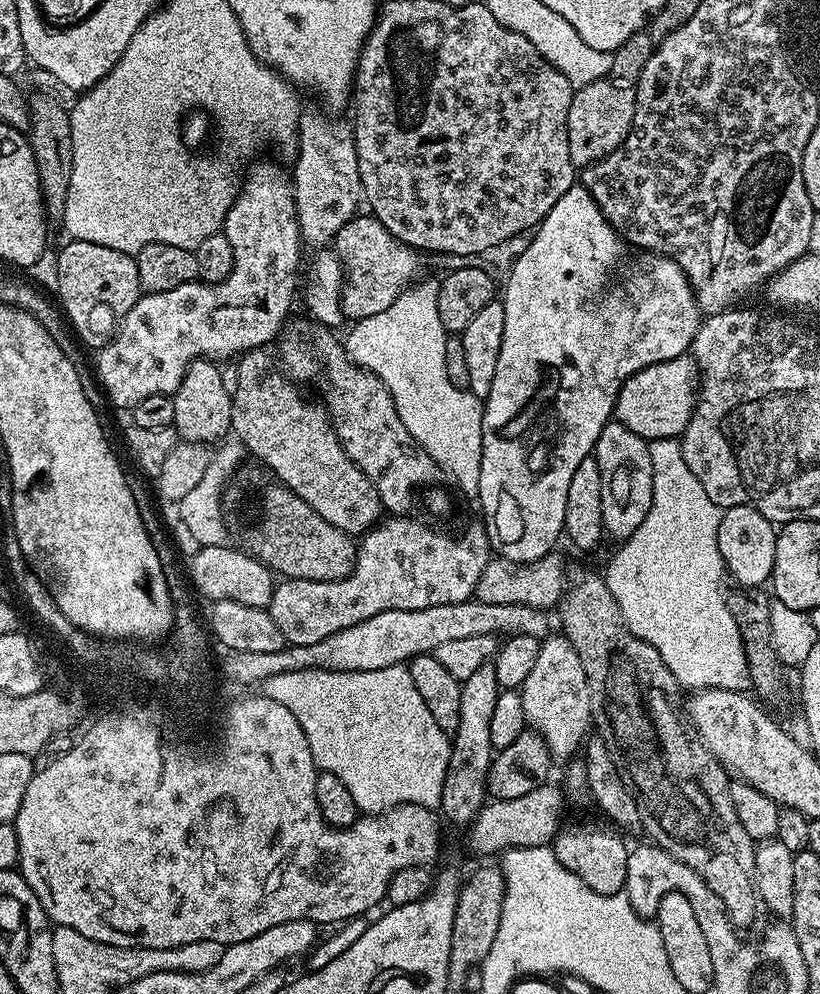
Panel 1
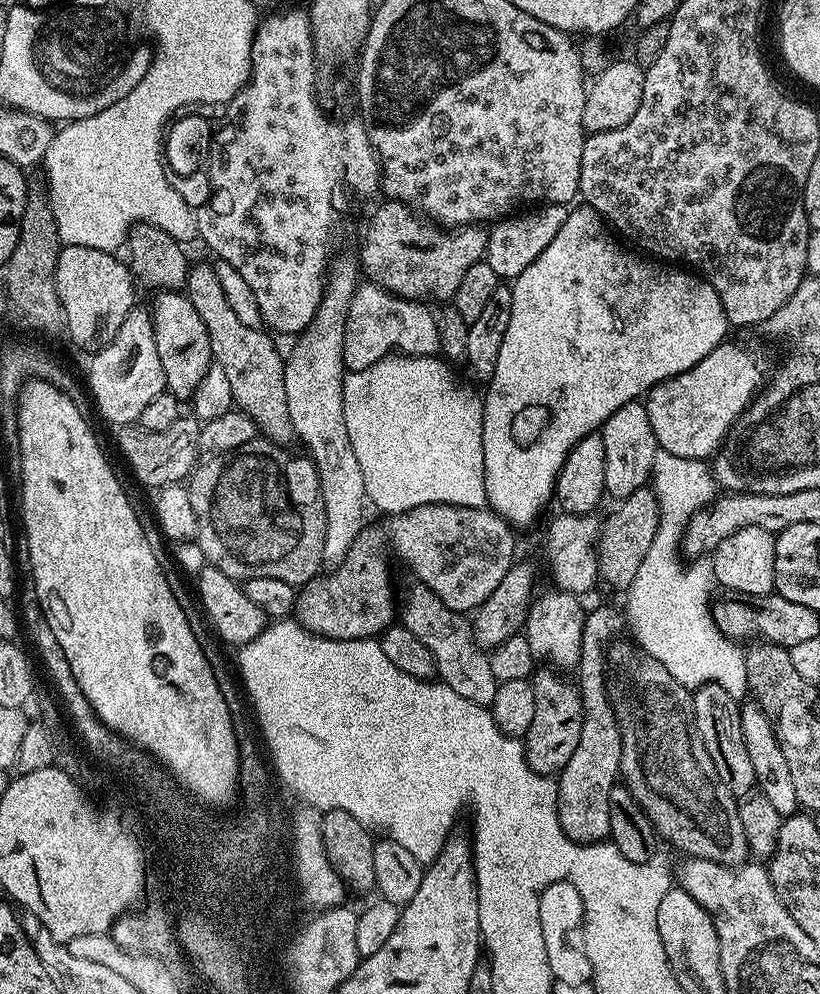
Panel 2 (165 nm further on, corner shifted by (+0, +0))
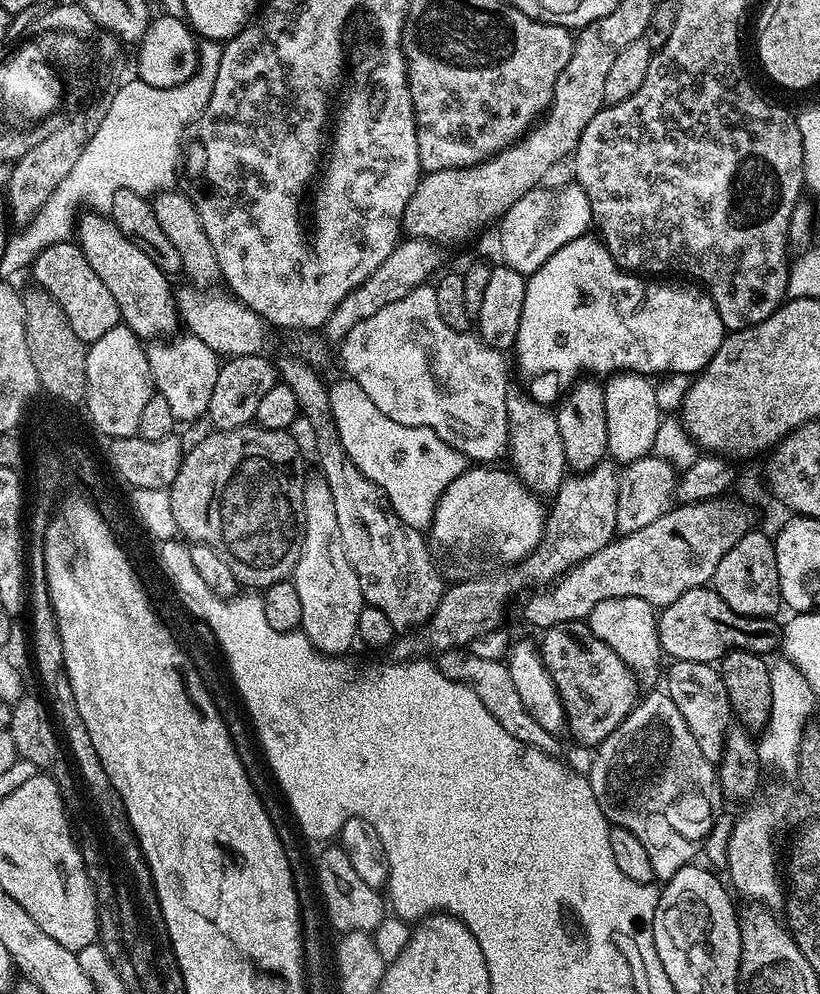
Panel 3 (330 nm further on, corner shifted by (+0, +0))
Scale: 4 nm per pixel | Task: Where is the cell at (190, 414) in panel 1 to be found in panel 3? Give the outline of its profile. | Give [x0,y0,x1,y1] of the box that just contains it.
[74,210,181,342]

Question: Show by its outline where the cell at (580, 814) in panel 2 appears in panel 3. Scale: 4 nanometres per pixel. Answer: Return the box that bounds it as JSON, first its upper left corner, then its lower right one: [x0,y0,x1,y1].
[586,596,662,685]

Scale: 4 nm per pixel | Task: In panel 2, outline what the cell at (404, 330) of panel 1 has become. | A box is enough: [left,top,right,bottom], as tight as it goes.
[344,354,488,513]

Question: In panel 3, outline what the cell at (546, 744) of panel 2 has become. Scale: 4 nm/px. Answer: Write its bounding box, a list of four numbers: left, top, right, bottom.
[538,620,638,746]

